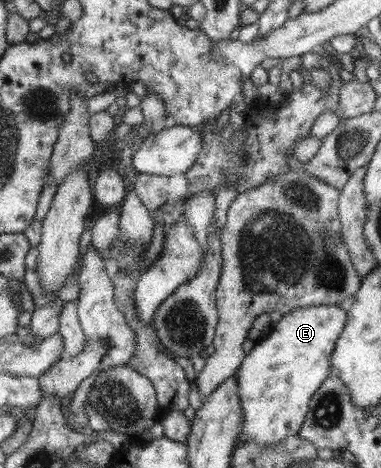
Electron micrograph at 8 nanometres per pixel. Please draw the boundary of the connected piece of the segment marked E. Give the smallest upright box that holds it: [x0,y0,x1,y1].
[236,305,347,449]

